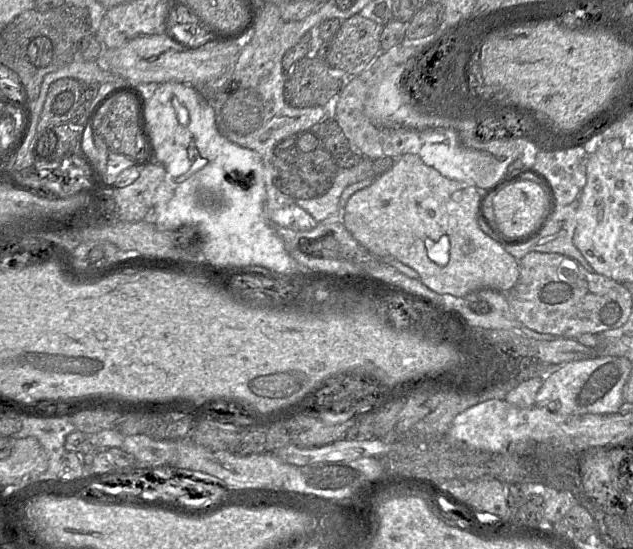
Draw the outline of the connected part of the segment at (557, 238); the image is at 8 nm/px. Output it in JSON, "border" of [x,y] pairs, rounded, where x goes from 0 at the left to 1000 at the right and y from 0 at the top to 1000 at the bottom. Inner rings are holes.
{"border":[[[913,361],[899,373],[880,375],[853,428],[828,444],[801,446],[798,455],[818,475],[837,459],[882,461],[910,474],[930,495],[940,495],[905,443],[912,379]]]}

